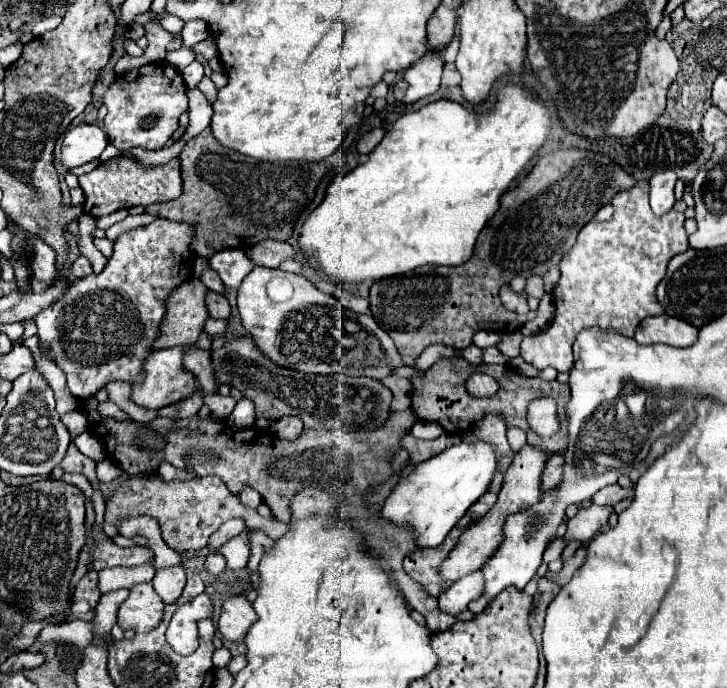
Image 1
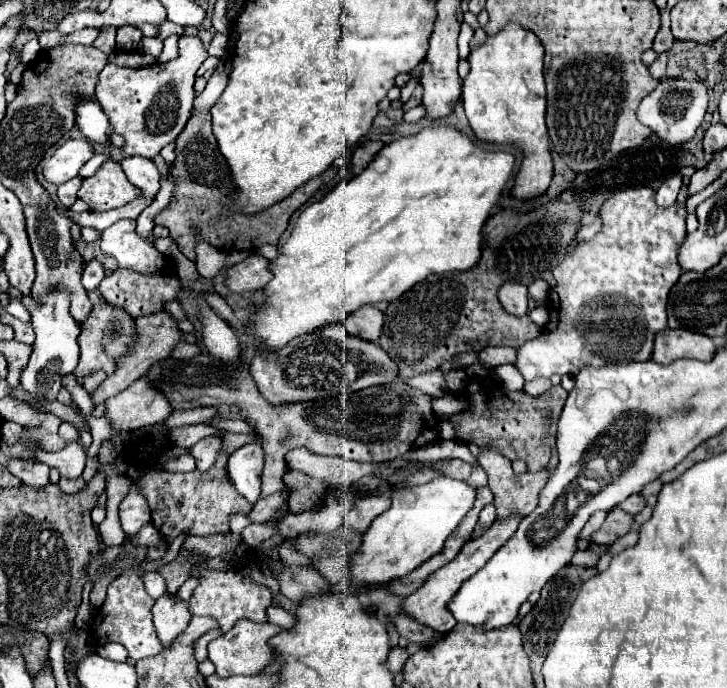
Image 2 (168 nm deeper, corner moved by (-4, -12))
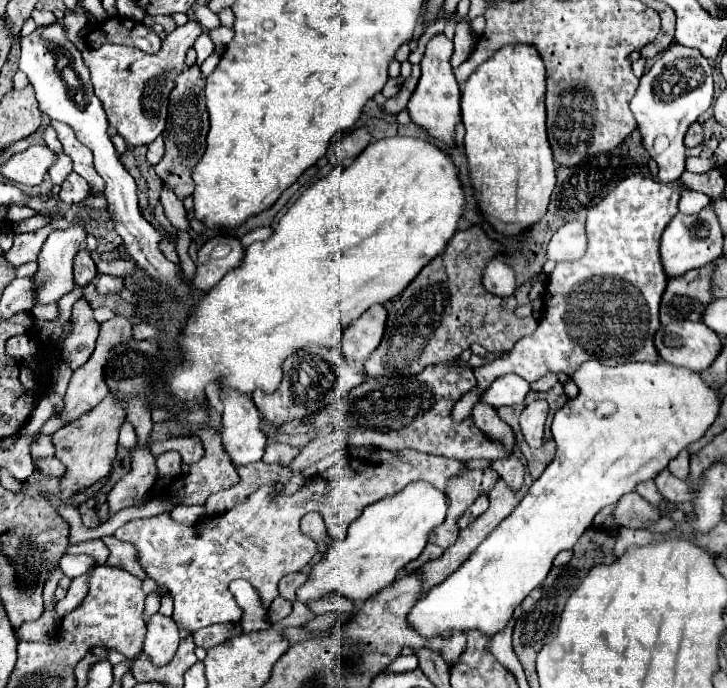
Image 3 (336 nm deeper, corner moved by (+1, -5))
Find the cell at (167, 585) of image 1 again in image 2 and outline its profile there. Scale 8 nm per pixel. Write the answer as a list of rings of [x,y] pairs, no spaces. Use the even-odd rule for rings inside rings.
[[[161,596],[153,606],[153,624],[163,648],[169,648],[173,640],[187,628],[191,614],[187,602],[177,600],[175,596]]]

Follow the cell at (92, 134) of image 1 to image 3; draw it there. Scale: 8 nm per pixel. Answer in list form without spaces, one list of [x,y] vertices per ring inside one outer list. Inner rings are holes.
[[[32,145],[4,163],[2,175],[24,185],[40,185],[56,159],[58,155],[48,145]]]

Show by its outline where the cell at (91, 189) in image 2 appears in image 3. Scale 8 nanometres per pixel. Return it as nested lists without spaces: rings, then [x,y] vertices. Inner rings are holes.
[[[70,173],[66,177],[66,181],[62,183],[62,191],[60,191],[60,199],[66,203],[78,203],[82,199],[86,199],[90,195],[90,185],[84,177],[80,177],[78,173]]]

